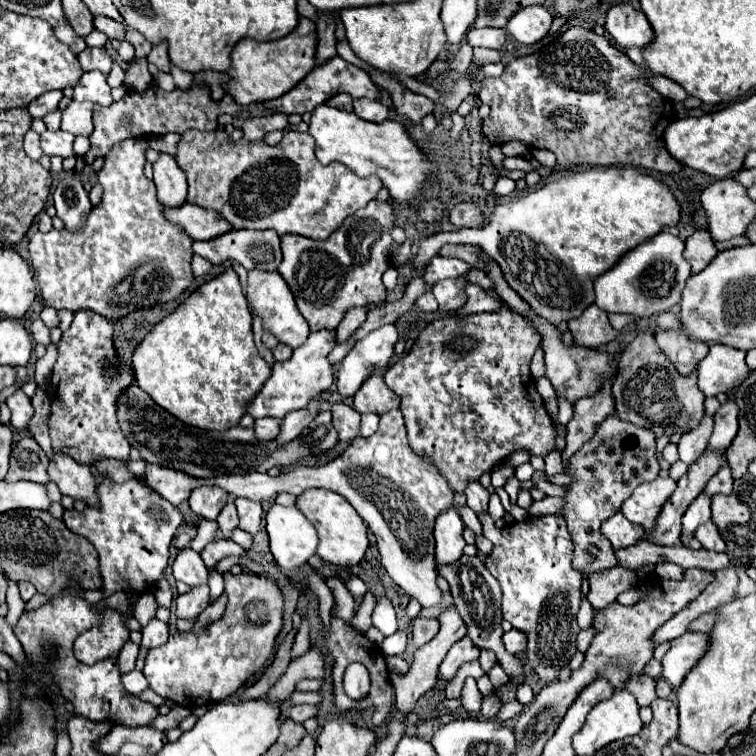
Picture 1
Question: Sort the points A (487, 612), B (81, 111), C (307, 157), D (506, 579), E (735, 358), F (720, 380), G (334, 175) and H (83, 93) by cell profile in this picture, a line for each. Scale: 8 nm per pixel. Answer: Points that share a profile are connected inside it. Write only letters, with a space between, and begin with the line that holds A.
A
B
C G
D
E F
H

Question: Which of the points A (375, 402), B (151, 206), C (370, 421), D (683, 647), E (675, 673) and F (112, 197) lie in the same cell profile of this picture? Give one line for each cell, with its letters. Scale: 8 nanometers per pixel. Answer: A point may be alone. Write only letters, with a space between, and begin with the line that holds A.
A
B F
C
D E

